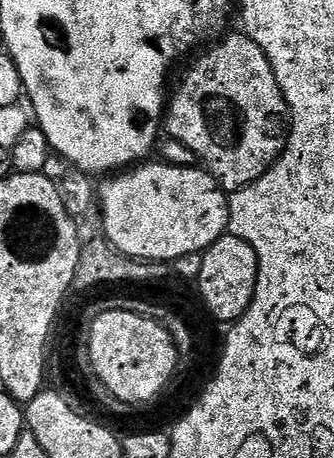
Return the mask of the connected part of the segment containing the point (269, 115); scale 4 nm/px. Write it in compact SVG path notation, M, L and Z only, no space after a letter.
M238 31L232 37L224 36L218 43L212 44L206 50L207 54L188 71L183 77L183 82L179 85L179 90L174 93L169 101L169 112L165 117L165 129L172 133L181 144L187 149L192 149L197 156L200 157L202 164L206 166L212 177L223 186L224 190L234 191L237 189L244 189L245 186L254 183L258 177L263 177L267 174L267 170L280 160L284 149L287 148L287 139L289 136L289 106L287 101L283 98L283 88L279 86L277 75L273 71L273 67L269 63L269 59L265 55L265 51L261 51L261 47L253 38L247 36L246 32Z

